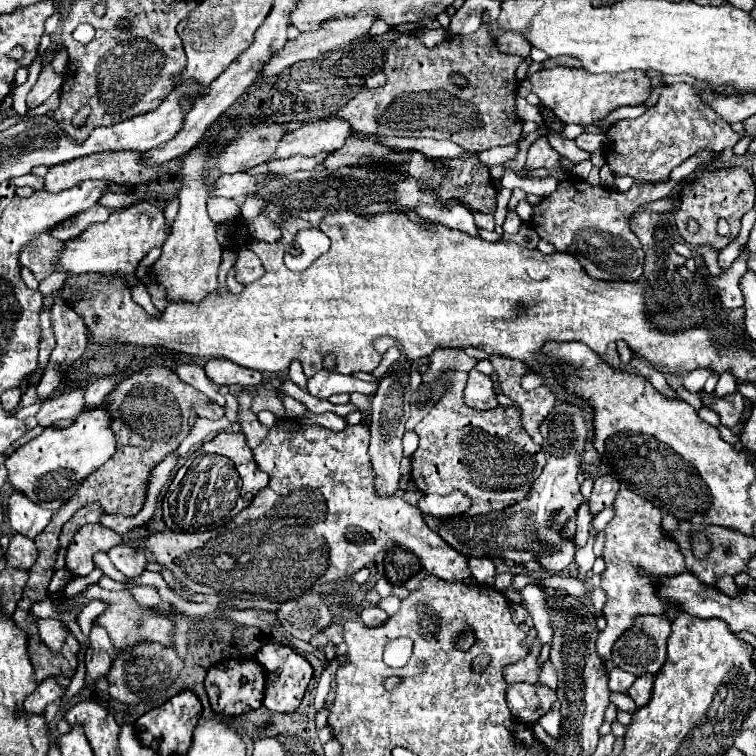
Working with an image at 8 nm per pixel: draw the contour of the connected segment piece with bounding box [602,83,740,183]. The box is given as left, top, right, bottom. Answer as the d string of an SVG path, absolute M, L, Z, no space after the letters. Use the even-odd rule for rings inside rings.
M686 83L666 85L662 89L658 105L646 109L638 119L622 119L614 123L602 145L606 163L614 175L630 175L636 181L666 181L674 167L682 165L696 151L710 147L714 151L724 151L738 143L740 135L732 131L730 123L718 117L708 103L696 95L694 87Z

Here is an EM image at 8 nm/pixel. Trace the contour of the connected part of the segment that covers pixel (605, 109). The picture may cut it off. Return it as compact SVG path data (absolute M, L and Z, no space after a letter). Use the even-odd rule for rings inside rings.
M550 67L541 69L531 75L529 81L532 92L540 97L540 103L548 107L562 123L580 123L590 125L596 119L604 119L610 111L622 105L644 105L650 97L650 77L644 71L626 71L620 75L592 75L584 69L572 67ZM558 77L558 85L556 85Z

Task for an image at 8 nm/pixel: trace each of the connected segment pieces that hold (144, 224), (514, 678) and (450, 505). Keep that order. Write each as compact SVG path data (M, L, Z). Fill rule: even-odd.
M138 203L128 209L114 211L104 223L90 225L76 239L68 239L60 249L58 263L54 271L64 273L90 273L90 271L120 271L126 279L132 279L136 265L148 255L152 247L164 245L168 237L164 211L152 203Z
M532 649L530 655L514 665L508 665L504 669L504 679L506 683L536 683L538 681L538 667L536 667L536 661L538 661L538 651Z
M452 491L448 495L424 495L418 501L418 509L422 513L446 519L462 515L470 507L470 503L472 501L468 499L468 495L464 495L462 491Z

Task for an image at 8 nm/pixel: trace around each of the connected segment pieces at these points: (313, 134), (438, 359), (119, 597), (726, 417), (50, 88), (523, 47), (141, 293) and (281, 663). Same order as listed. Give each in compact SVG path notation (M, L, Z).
M328 119L328 121L312 121L306 123L302 129L284 135L284 139L278 143L274 159L288 159L294 155L312 157L318 153L330 153L340 143L346 141L346 137L352 133L348 123L340 119Z
M436 349L430 355L430 369L424 375L424 381L434 379L436 375L440 375L440 371L444 371L446 367L454 367L458 371L472 371L476 367L476 359L468 357L464 353L464 349Z
M88 585L78 597L74 597L72 601L66 601L60 609L72 609L74 605L80 605L84 607L90 599L102 599L108 603L108 609L96 619L98 625L102 625L108 633L110 633L110 639L114 641L116 645L116 651L124 651L132 645L136 645L136 641L158 641L162 645L172 645L172 639L174 639L174 623L164 615L164 613L152 613L152 609L144 609L142 605L138 605L130 591L106 591L98 585Z
M698 391L698 397L702 399L702 403L706 407L710 407L712 411L716 411L720 415L722 425L726 425L726 427L738 425L740 417L744 413L744 397L738 391L732 395L726 395L726 397L716 397L714 393Z
M44 63L42 67L42 73L36 81L36 85L30 89L28 97L26 97L26 103L28 103L28 109L34 109L38 105L42 105L54 91L58 91L62 87L62 75L54 73L52 65L50 63Z
M502 33L496 39L496 45L502 53L510 53L510 55L520 55L520 57L528 57L530 55L530 45L522 35L514 35L514 33Z
M138 285L138 287L132 289L132 291L134 291L134 301L138 301L146 311L150 311L150 315L158 315L158 309L152 305L150 295L148 295L148 291L146 291L144 285Z
M266 643L258 649L256 653L256 661L266 669L266 697L264 697L264 705L270 711L280 711L280 713L292 713L300 707L300 701L306 693L306 687L312 679L312 665L298 655L296 651L292 651L286 645L280 643Z

